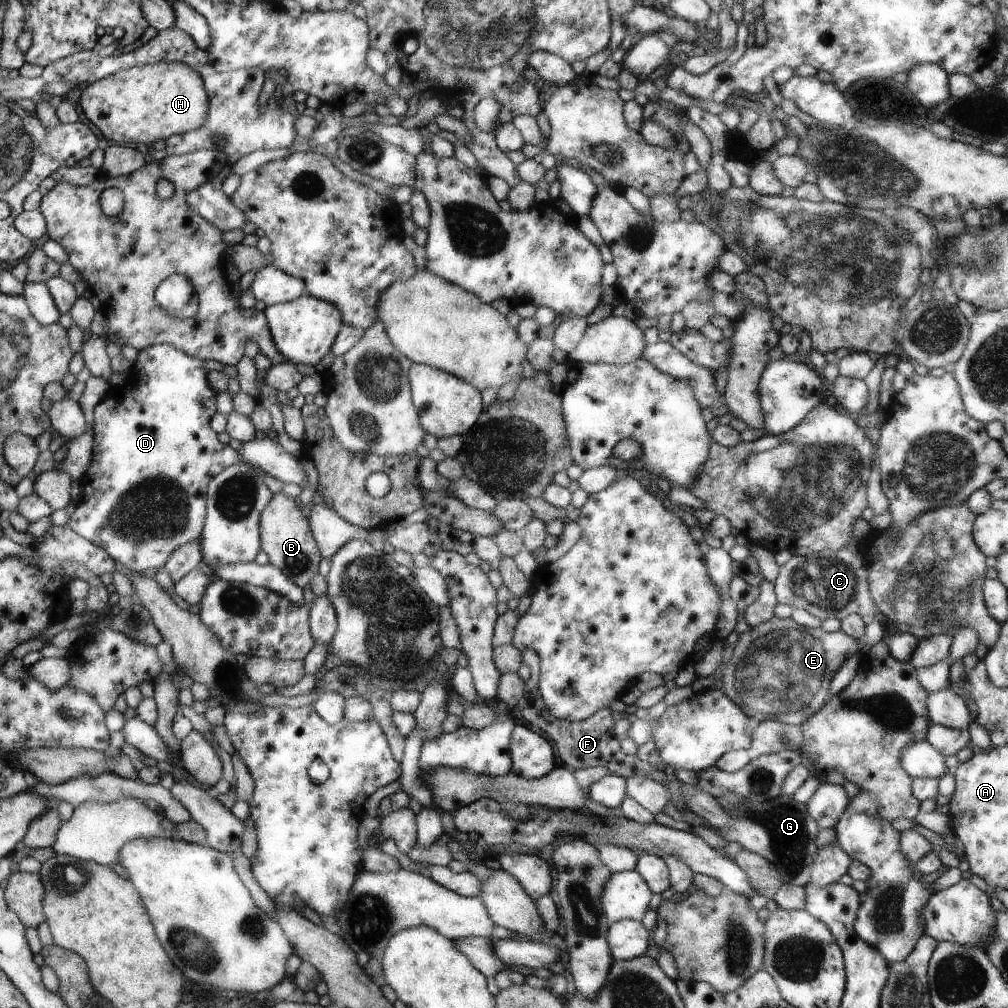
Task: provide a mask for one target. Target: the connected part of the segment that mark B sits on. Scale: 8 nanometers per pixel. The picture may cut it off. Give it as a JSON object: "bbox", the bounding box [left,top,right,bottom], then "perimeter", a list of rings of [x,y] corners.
{"bbox":[259,493,322,590],"perimeter":[[[277,493],[271,503],[261,512],[259,537],[261,550],[269,558],[269,562],[277,566],[303,590],[318,575],[318,562],[322,560],[321,549],[310,532],[306,516],[300,512],[296,502],[288,498],[288,494]]]}

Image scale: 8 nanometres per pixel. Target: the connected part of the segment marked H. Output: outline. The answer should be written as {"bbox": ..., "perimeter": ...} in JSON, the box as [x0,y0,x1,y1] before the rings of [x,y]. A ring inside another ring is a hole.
{"bbox":[79,61,209,146],"perimeter":[[[160,61],[116,71],[90,83],[80,96],[79,108],[104,138],[116,144],[161,146],[171,136],[198,130],[209,112],[209,95],[200,73],[189,64]]]}

